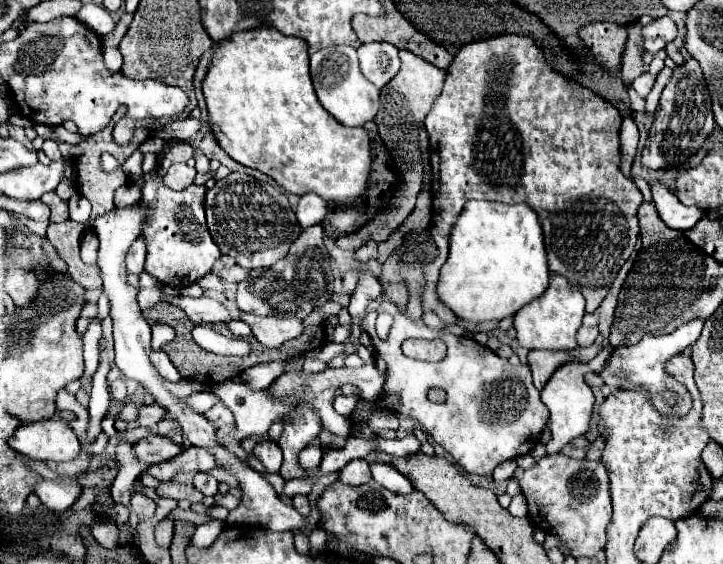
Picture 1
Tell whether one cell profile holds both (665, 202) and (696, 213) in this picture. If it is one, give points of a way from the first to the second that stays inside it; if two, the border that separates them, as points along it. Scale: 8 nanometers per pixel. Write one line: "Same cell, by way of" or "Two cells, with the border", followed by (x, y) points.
Same cell, by way of (681, 212)

